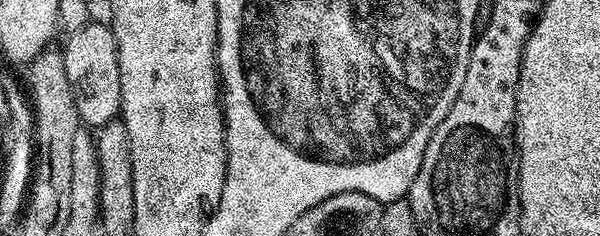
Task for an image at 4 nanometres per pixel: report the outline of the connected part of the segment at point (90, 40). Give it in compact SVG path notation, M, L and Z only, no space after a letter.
M93 23L82 27L82 31L67 34L65 41L68 42L62 46L62 52L66 63L66 79L70 79L70 91L74 91L74 107L78 107L81 122L88 127L99 127L117 120L121 116L122 79L118 63L118 47L111 28L107 24Z

